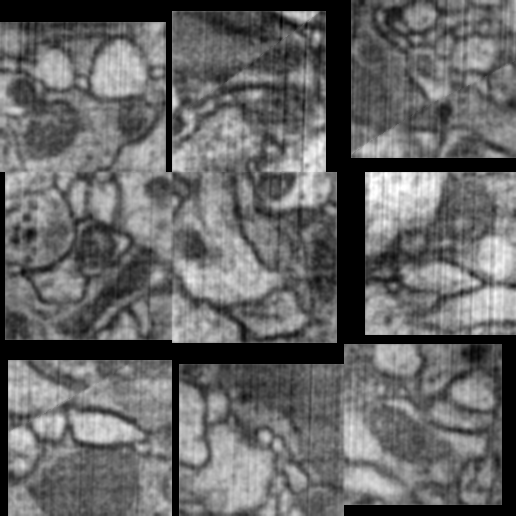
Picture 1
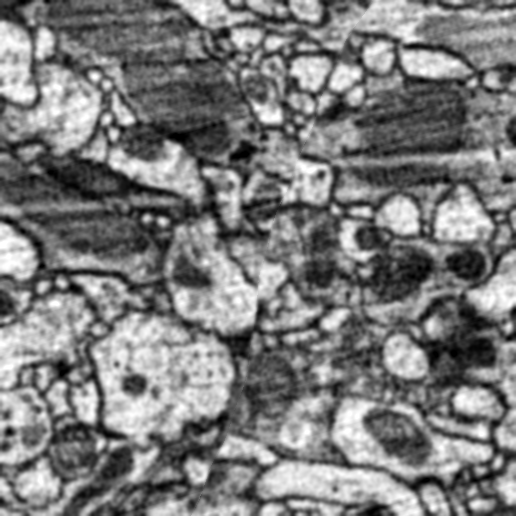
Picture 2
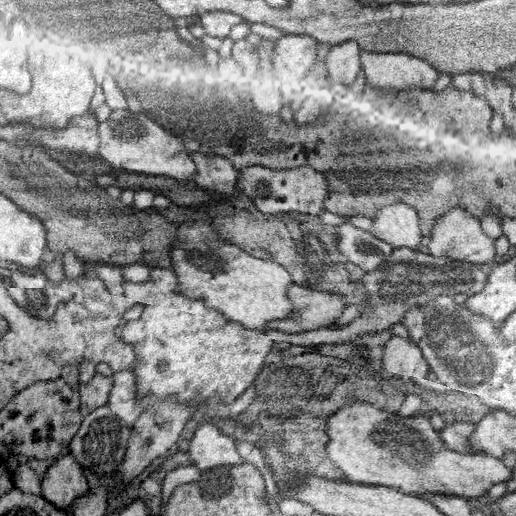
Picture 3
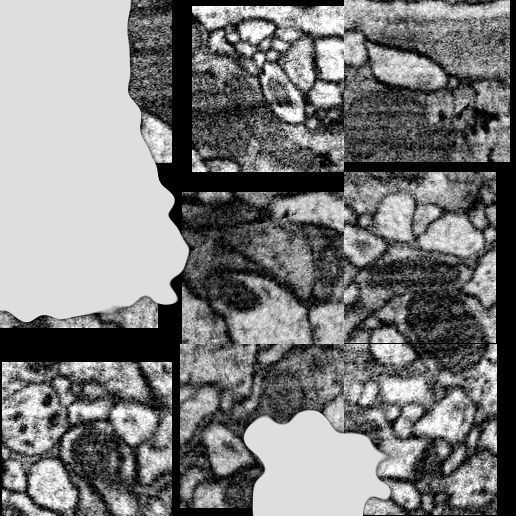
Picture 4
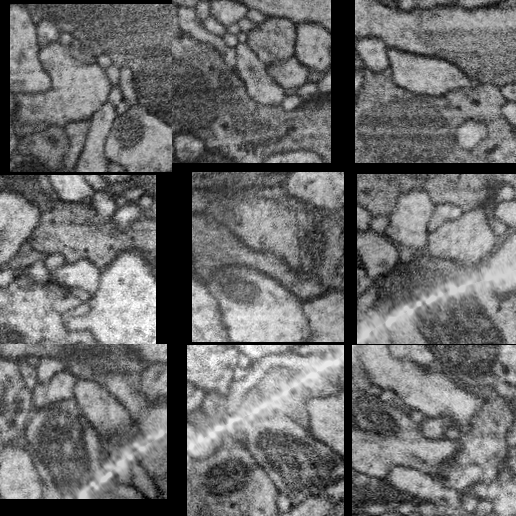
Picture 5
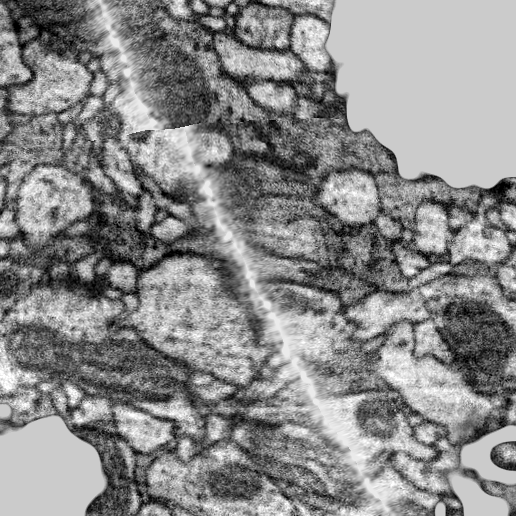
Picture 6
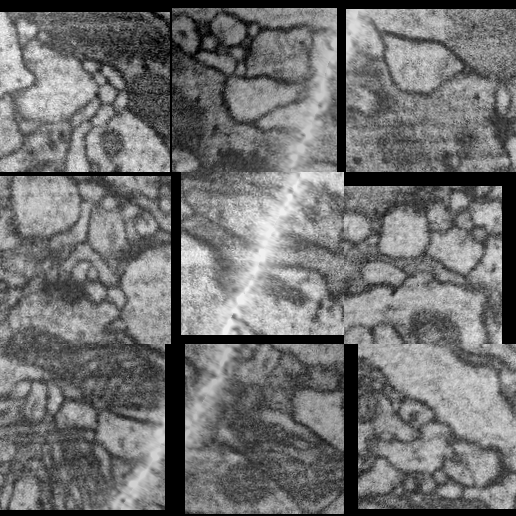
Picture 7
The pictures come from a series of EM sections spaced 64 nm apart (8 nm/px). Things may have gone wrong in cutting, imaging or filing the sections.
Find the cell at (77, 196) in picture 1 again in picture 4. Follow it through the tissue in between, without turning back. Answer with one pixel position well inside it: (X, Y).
(82, 412)

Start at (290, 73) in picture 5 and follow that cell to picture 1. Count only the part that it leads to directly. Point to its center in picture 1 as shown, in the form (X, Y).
(19, 438)

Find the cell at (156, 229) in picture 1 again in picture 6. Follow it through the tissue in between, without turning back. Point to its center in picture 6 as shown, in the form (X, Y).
(188, 317)

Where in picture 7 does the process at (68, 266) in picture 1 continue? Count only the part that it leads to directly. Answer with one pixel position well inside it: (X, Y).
(26, 505)

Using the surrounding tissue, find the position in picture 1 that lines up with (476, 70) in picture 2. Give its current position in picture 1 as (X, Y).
(148, 434)

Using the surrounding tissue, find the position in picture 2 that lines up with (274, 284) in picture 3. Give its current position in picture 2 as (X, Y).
(276, 283)

